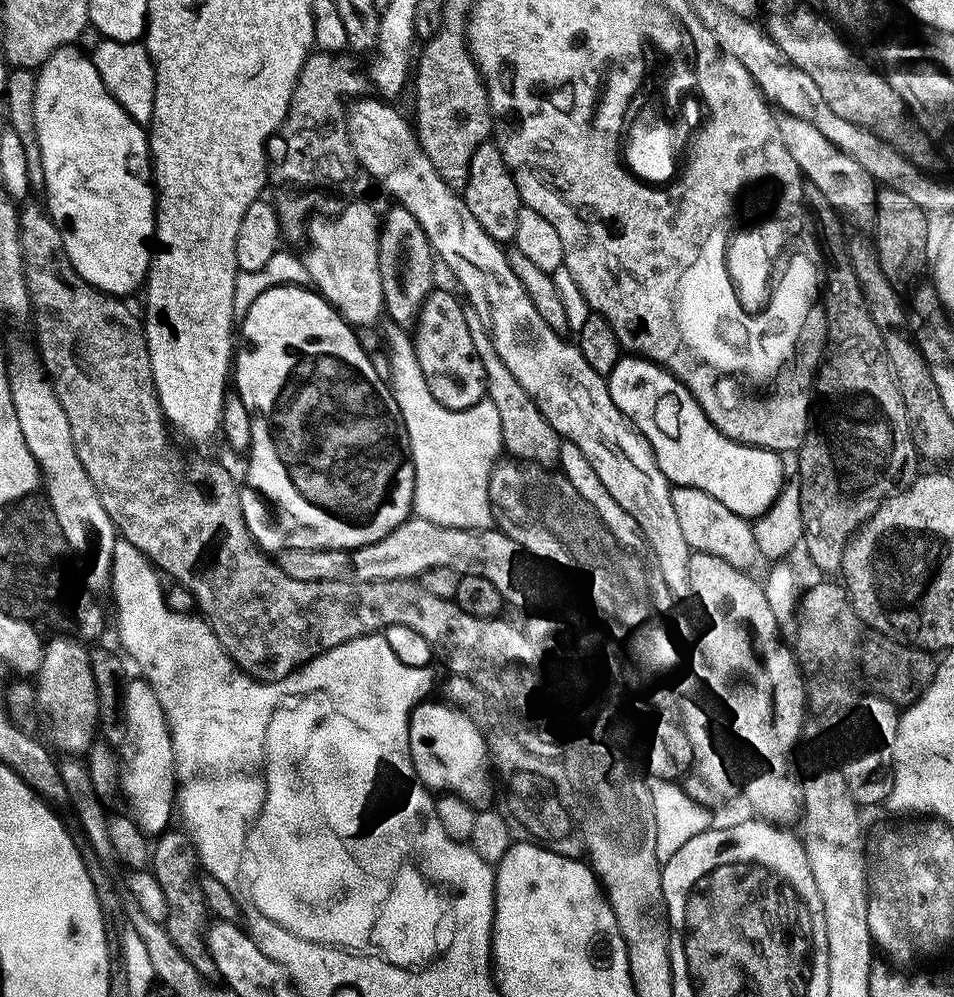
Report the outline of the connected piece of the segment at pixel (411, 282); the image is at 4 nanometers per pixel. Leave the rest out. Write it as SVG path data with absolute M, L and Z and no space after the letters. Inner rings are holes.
M392 206L388 217L383 217L380 228L380 273L382 274L382 294L386 316L397 328L411 329L420 316L420 308L434 291L438 260L428 240L426 230L410 214L410 210Z

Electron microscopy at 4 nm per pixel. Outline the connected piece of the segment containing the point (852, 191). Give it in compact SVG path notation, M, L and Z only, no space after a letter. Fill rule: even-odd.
M785 115L780 120L782 142L786 142L786 150L790 150L790 158L798 162L804 178L822 190L822 198L834 206L841 217L853 220L856 224L871 225L876 218L876 193L878 184L870 173L855 161L854 157L846 154L834 142L825 138L810 119L800 119L796 116Z

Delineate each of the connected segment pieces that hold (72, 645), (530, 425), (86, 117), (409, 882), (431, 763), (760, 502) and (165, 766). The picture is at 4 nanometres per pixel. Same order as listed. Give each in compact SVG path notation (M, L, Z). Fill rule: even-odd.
M57 636L44 649L43 664L37 673L41 711L52 728L55 744L72 758L87 757L97 745L100 731L100 691L94 678L91 653L81 641L70 636Z
M471 306L465 307L464 313L466 314L466 326L470 329L470 338L473 339L474 347L478 350L478 358L482 358L482 362L486 366L487 399L494 402L494 407L498 409L498 414L502 418L504 452L520 462L531 462L541 466L555 465L560 459L562 441L559 434L554 430L554 426L550 426L550 422L546 422L546 418L542 414L542 410L538 410L534 398L530 398L530 394L526 394L526 390L522 390L518 378L514 378L514 374L510 374L506 362L502 362L502 358L498 358L498 350L493 344L488 328L482 322L482 316Z
M79 47L63 48L58 54L54 54L44 63L44 67L39 69L36 81L38 82L38 92L36 94L36 121L38 122L38 142L42 146L42 166L46 170L44 188L48 192L46 207L48 213L52 215L52 221L60 227L64 234L64 245L66 254L78 270L78 274L90 286L94 286L99 292L105 292L107 296L117 298L129 298L136 291L145 287L148 279L148 272L152 268L152 258L154 255L154 241L156 239L156 201L158 193L154 187L154 165L152 162L152 150L150 147L150 136L145 125L134 122L126 110L108 93L98 70L94 66L91 55L80 53Z
M412 862L404 864L392 884L389 897L375 913L376 925L372 928L375 951L389 964L413 970L436 963L450 950L456 933L456 918L449 901L448 904L444 901L445 893L417 868Z
M447 702L423 703L413 715L410 726L410 760L414 765L419 781L436 794L461 796L477 806L484 806L492 796L492 774L494 778L494 760L490 755L490 743L485 729L480 729L475 719L459 708L453 708Z
M628 354L620 359L607 381L614 406L618 406L628 423L650 442L650 446L656 451L658 466L662 474L666 474L669 484L677 488L702 490L710 494L710 498L718 498L718 502L722 502L726 510L734 510L734 514L749 522L759 520L774 506L786 487L784 464L780 461L783 459L766 448L752 448L750 445L728 440L710 422L692 391L667 369L658 367L650 360Z
M137 678L127 685L124 709L133 751L130 764L126 766L124 794L130 800L133 817L141 830L150 838L158 838L171 829L172 814L175 815L178 800L179 774L172 732L157 692L143 678Z

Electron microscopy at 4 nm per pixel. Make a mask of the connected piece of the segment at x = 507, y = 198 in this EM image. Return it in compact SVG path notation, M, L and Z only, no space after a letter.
M495 143L483 144L478 154L474 154L468 186L463 189L462 195L470 214L478 218L478 226L482 226L482 230L486 230L490 238L494 238L501 246L511 245L515 241L518 234L518 214L522 207L520 191L502 150Z

